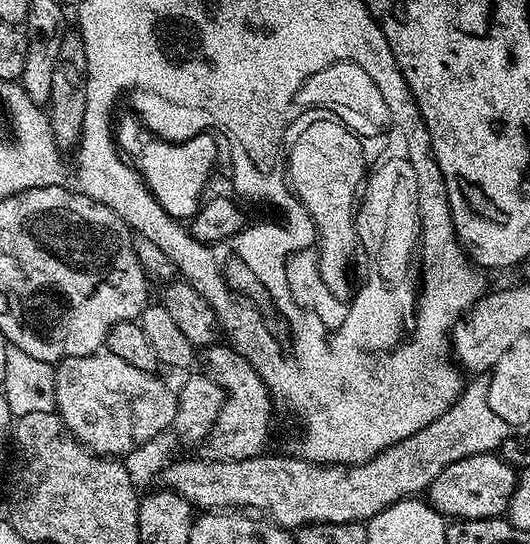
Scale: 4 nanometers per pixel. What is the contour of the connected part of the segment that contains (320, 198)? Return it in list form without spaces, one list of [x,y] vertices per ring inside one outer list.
[[[327,118],[313,123],[313,127],[301,136],[298,143],[287,148],[287,178],[291,190],[310,214],[316,238],[321,238],[320,275],[331,293],[344,301],[351,295],[351,277],[347,273],[347,265],[358,239],[357,225],[351,225],[355,218],[351,191],[357,190],[351,189],[351,185],[363,185],[367,178],[365,155],[366,148],[359,141]]]

